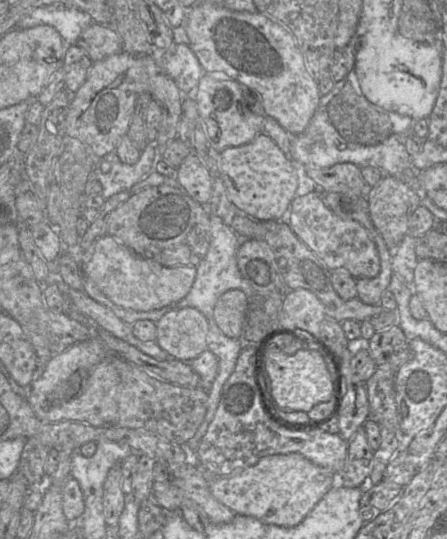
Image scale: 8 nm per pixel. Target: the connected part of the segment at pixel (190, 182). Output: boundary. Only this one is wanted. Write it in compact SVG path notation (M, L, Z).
M194 153L188 155L177 167L176 180L181 188L200 204L209 202L213 177Z

